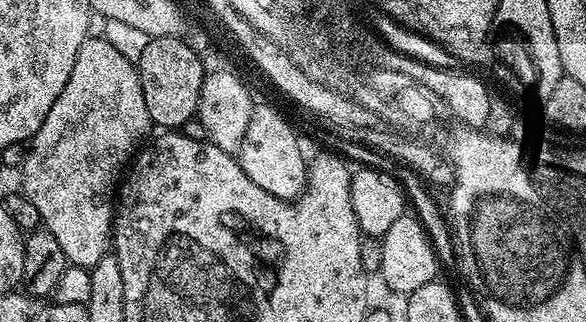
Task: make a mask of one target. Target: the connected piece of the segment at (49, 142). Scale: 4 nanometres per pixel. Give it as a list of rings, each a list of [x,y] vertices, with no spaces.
[[[90,35],[83,46],[79,46],[75,67],[71,69],[71,78],[67,78],[67,86],[63,86],[63,94],[55,98],[55,106],[51,106],[43,126],[39,126],[33,139],[28,141],[23,189],[25,199],[35,202],[35,210],[39,210],[44,227],[50,230],[77,228],[77,266],[91,269],[95,262],[99,262],[99,258],[110,251],[119,177],[138,149],[146,143],[150,135],[149,128],[151,121],[136,63],[119,54],[100,35]]]

